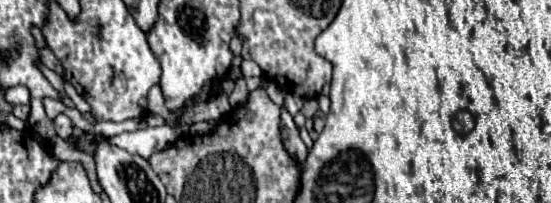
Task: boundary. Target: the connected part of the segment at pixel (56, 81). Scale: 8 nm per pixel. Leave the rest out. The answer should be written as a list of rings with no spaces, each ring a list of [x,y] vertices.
[[[37,62],[37,68],[43,72],[43,76],[51,82],[51,86],[55,88],[55,90],[61,90],[61,94],[65,92],[63,90],[63,78],[57,74],[57,72],[53,72],[53,70],[49,70],[45,64],[41,64],[41,62]]]

